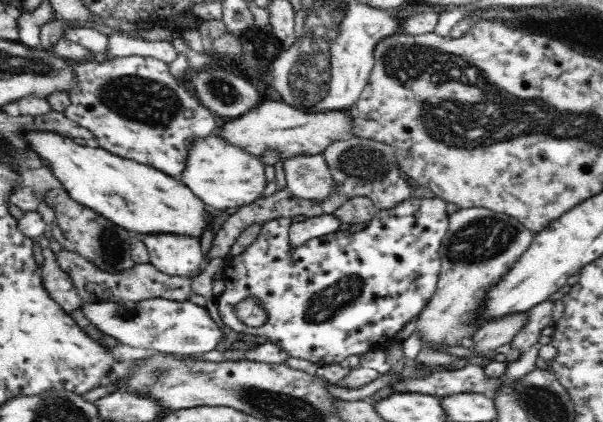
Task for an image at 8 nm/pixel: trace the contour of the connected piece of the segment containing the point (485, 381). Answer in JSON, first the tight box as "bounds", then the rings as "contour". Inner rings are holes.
{"bounds":[394,364,502,399],"contour":[[[467,364],[461,370],[434,373],[424,379],[415,379],[413,375],[403,376],[395,384],[394,390],[400,393],[417,392],[440,398],[471,392],[492,399],[496,388],[502,384],[502,378],[490,379],[485,376],[484,368]]]}

